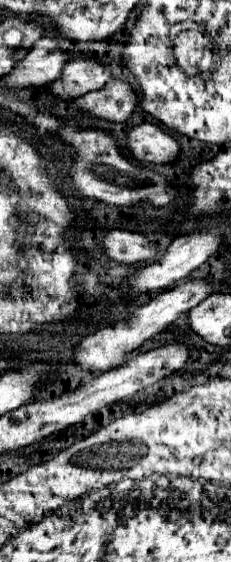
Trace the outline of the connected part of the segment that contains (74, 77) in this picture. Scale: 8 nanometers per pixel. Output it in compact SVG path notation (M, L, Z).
M89 56L67 62L61 70L61 76L53 80L53 84L49 84L49 90L61 100L73 100L85 96L87 92L103 88L109 78L111 74L107 66Z

